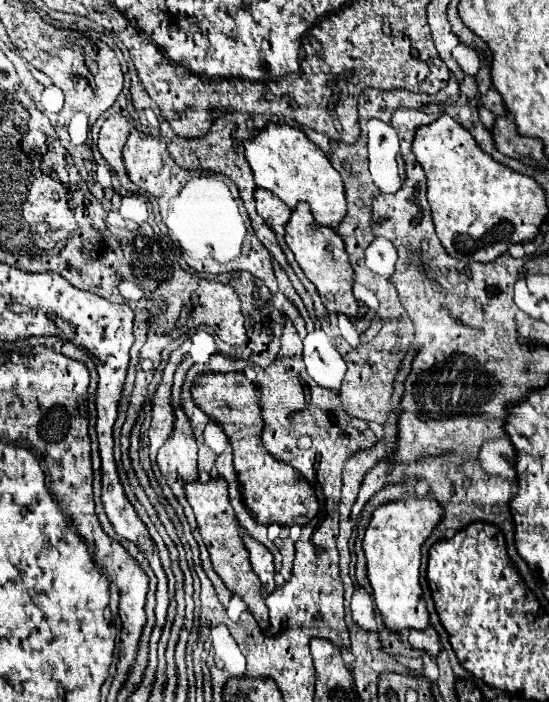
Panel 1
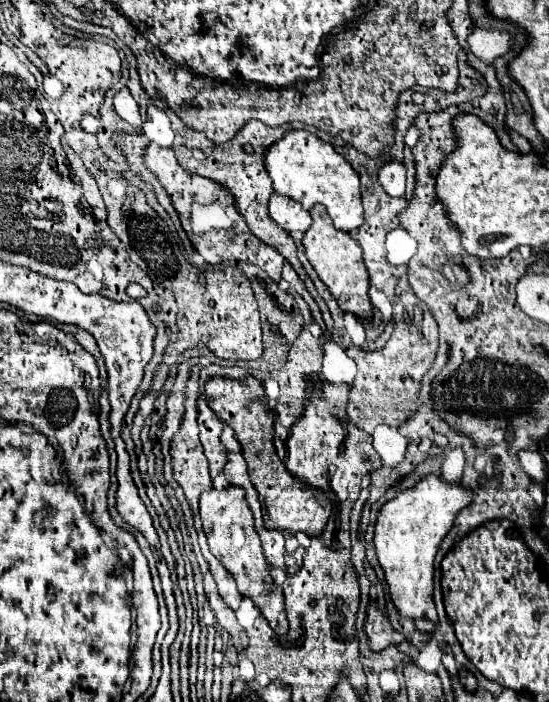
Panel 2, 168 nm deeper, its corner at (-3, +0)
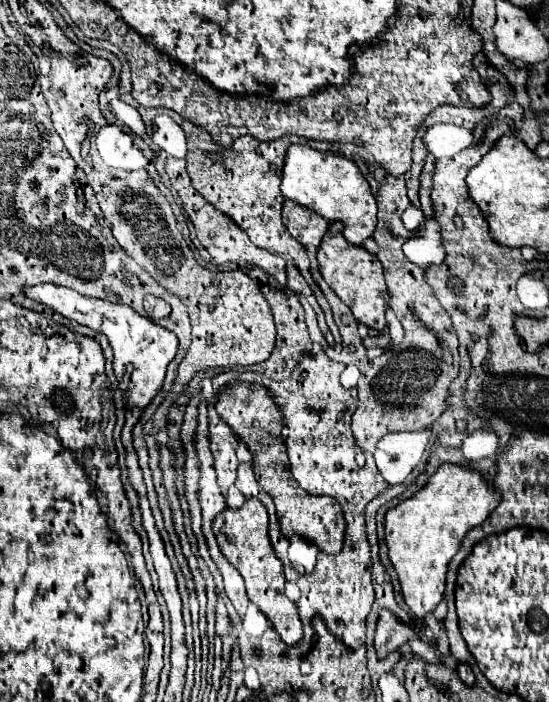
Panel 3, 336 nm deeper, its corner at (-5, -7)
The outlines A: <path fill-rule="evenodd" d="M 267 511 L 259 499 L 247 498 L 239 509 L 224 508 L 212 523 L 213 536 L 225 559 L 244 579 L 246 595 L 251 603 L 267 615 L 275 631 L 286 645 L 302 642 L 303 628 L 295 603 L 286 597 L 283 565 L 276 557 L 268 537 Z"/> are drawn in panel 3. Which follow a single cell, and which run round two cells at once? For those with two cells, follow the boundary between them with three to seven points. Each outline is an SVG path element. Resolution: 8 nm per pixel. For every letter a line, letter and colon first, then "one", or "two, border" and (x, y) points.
A: one

